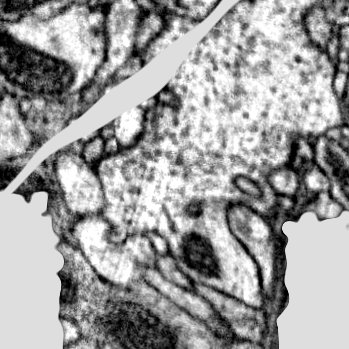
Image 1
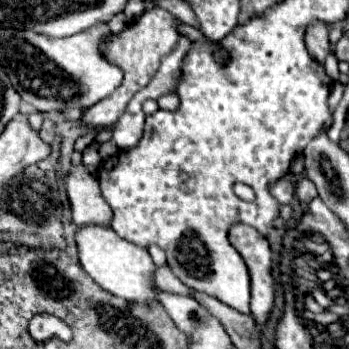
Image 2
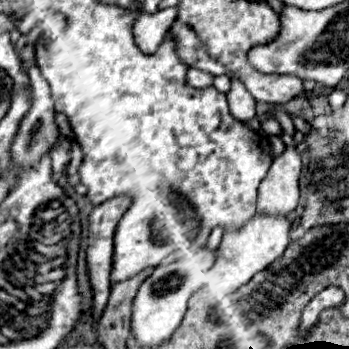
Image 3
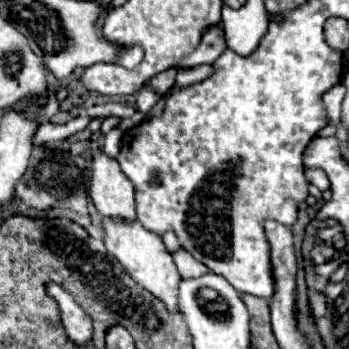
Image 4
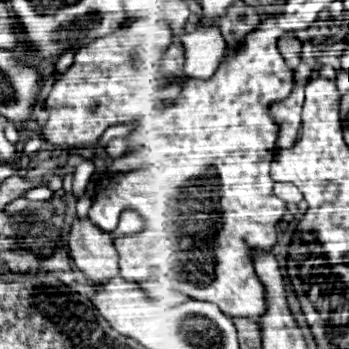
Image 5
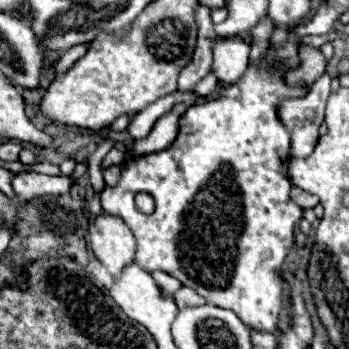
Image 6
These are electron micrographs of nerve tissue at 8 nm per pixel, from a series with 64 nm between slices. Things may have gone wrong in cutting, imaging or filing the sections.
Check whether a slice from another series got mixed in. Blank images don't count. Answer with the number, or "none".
none

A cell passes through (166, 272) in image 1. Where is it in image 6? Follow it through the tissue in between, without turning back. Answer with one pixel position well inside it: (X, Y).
(186, 298)

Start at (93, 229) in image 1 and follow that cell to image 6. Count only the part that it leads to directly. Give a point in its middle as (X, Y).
(136, 292)

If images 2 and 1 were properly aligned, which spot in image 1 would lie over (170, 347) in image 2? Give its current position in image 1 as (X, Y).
(189, 347)

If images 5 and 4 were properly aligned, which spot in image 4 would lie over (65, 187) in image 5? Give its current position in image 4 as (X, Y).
(97, 135)

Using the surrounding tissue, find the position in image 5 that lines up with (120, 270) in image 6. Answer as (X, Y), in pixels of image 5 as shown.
(109, 288)

